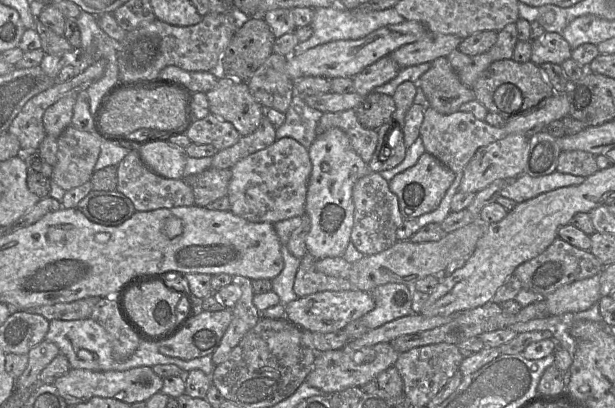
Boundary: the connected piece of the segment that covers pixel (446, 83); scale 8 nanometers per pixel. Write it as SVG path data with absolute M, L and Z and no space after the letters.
M446 57L434 60L430 68L419 78L417 87L423 91L430 106L443 114L452 114L460 110L462 104L475 100L475 94L471 88L464 85Z

